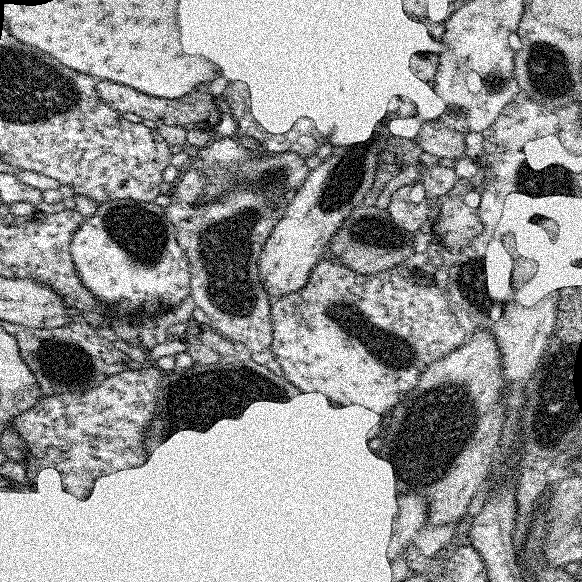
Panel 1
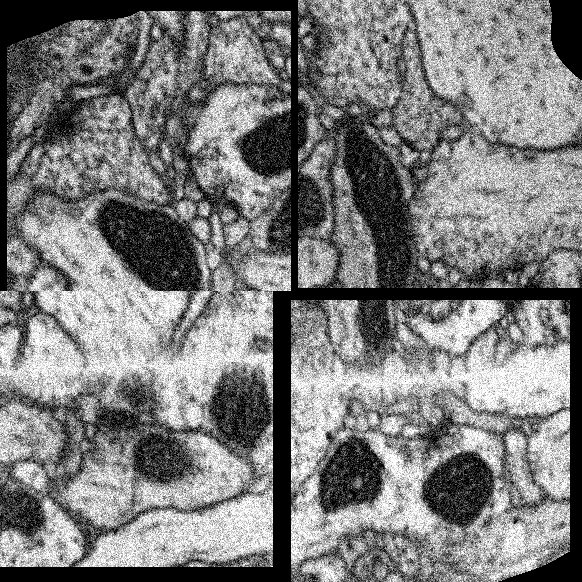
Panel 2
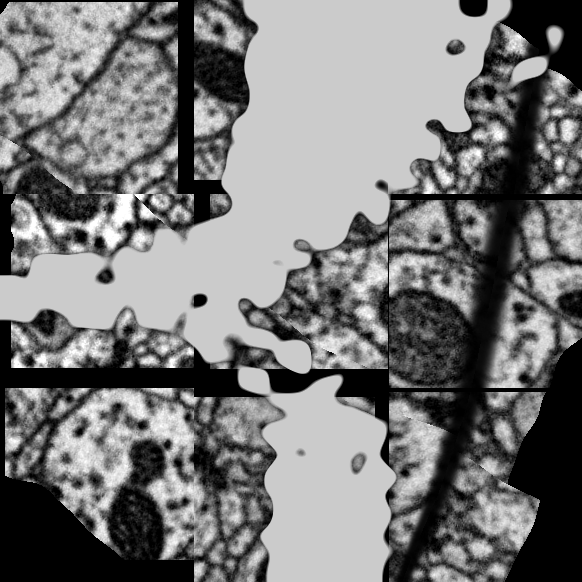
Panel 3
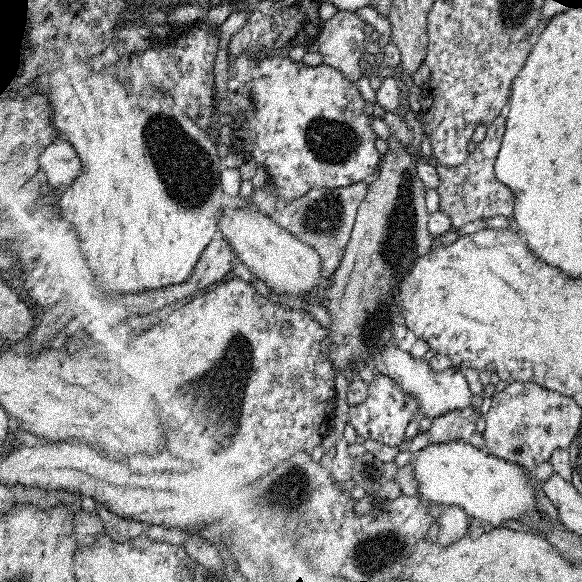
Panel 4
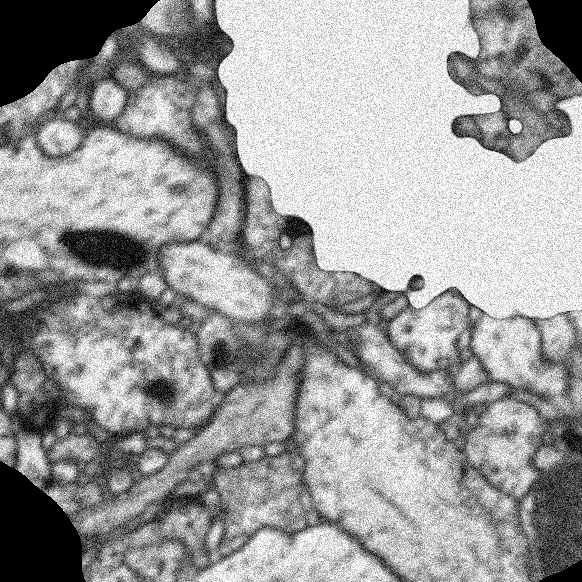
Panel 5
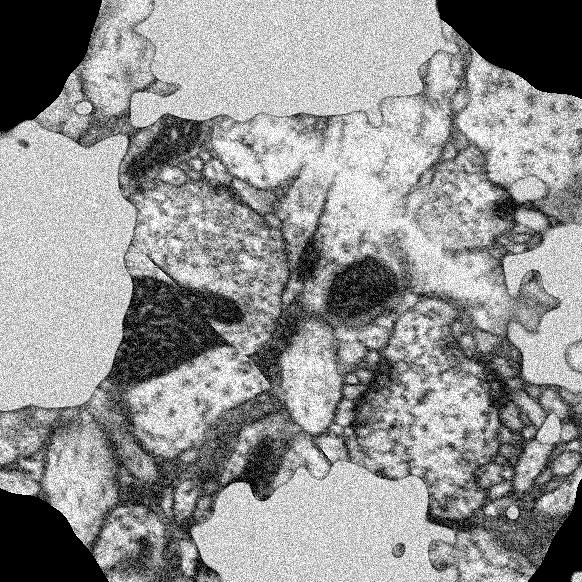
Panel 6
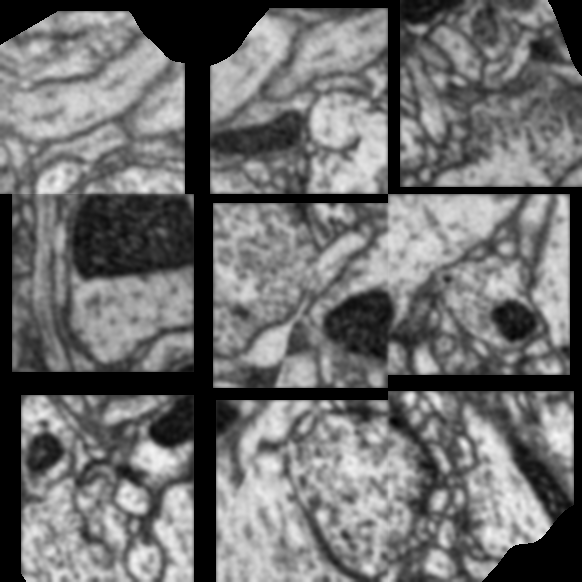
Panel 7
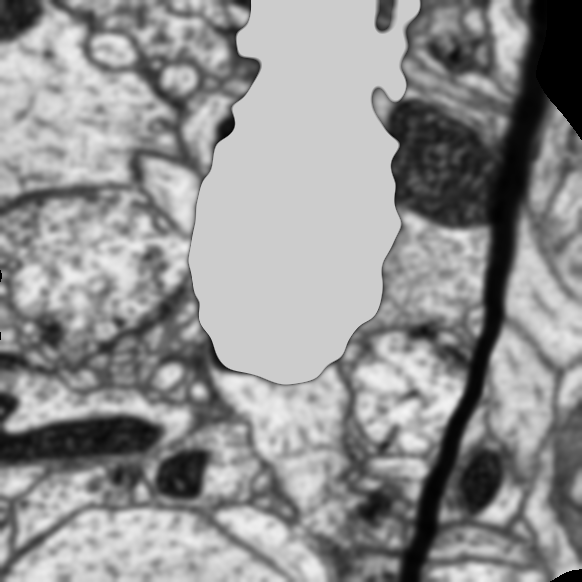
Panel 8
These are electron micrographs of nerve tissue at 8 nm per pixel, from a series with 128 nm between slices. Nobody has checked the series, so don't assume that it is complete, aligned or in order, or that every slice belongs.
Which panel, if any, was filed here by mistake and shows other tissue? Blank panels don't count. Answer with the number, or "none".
3

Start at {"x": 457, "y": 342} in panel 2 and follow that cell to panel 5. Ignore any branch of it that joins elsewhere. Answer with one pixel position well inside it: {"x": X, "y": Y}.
{"x": 367, "y": 342}

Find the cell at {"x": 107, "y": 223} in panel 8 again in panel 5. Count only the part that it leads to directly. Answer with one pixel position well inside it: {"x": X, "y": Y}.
{"x": 112, "y": 356}

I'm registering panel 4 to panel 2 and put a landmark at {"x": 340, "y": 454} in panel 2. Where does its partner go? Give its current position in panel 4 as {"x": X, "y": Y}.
{"x": 289, "y": 469}

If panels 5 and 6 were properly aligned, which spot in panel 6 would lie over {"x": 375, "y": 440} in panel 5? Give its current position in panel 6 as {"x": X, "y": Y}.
{"x": 358, "y": 124}

